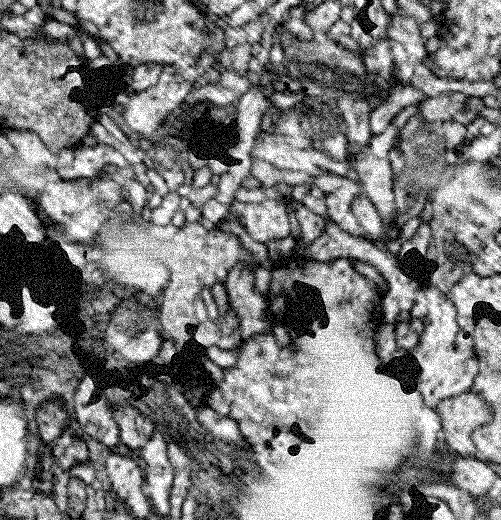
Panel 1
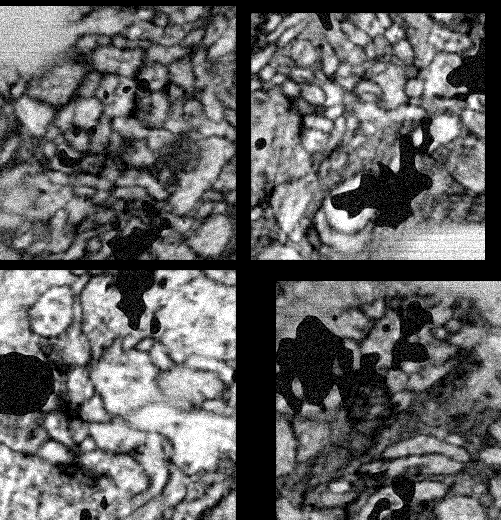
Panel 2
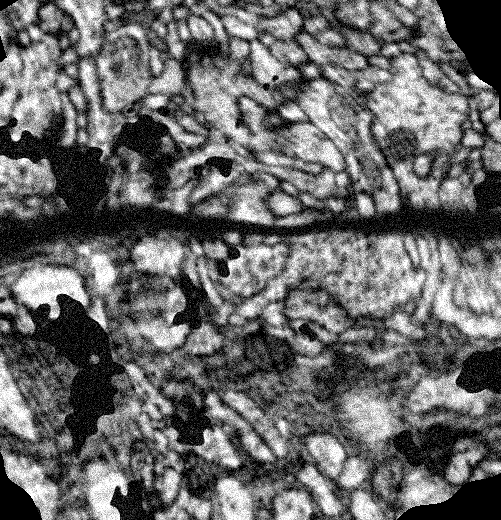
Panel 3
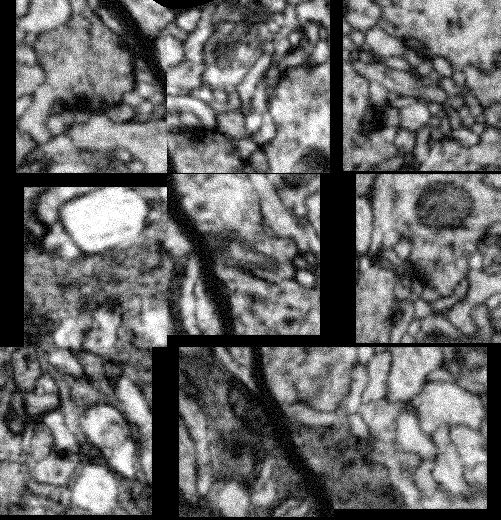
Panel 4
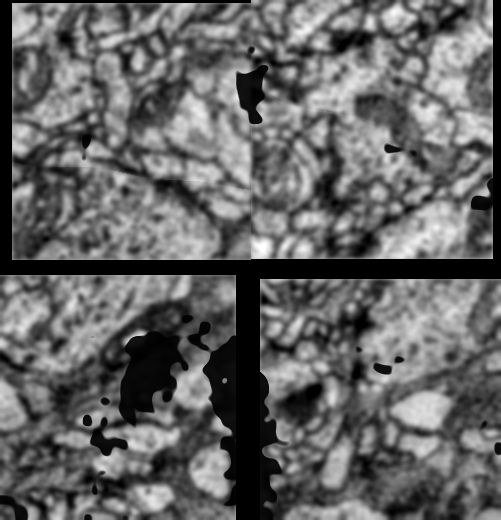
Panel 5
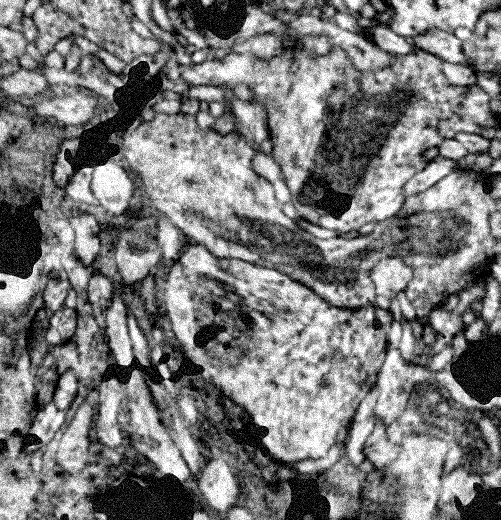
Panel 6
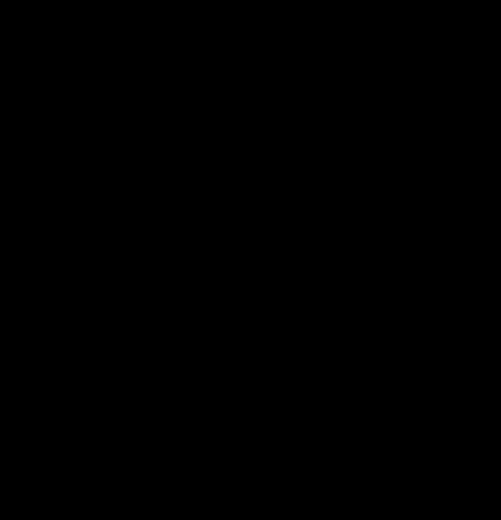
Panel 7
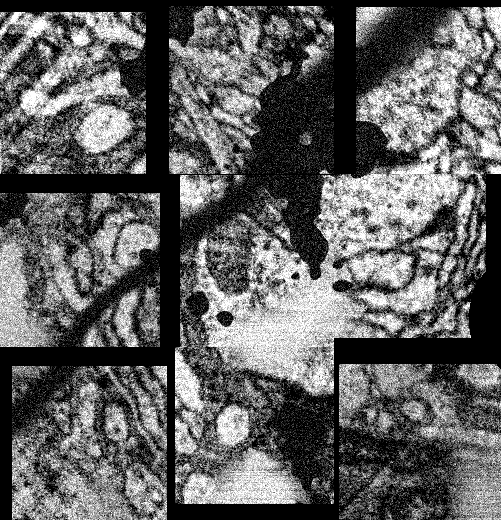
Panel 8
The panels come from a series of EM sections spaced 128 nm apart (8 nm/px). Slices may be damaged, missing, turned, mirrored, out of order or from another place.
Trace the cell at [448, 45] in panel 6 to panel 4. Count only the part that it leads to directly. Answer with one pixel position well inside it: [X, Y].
[360, 13]

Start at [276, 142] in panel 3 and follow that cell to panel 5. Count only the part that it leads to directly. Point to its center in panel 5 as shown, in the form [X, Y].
[16, 140]

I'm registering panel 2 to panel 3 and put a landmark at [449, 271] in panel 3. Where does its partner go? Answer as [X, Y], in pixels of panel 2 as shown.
[186, 441]

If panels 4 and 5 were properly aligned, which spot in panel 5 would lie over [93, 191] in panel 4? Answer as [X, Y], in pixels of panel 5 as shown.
[385, 428]

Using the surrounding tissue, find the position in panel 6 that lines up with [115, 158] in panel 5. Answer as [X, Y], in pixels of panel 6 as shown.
[384, 363]

